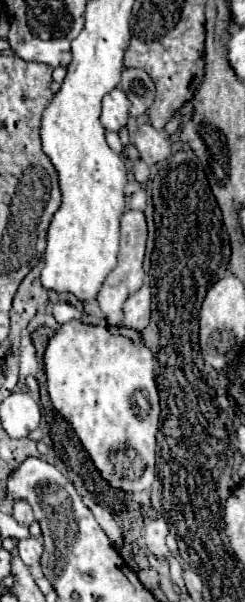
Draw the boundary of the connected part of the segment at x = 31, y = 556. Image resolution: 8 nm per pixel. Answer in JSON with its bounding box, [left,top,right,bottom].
[18,537,44,580]

